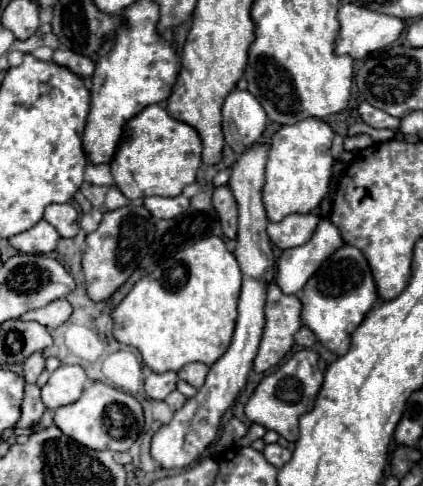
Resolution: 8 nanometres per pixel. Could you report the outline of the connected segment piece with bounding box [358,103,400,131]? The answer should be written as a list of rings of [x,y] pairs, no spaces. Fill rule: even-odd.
[[[362,103],[358,107],[358,113],[360,113],[362,121],[366,125],[370,125],[370,127],[376,127],[376,129],[392,129],[392,131],[396,131],[400,127],[400,119],[390,117],[388,113],[372,107],[370,103]]]

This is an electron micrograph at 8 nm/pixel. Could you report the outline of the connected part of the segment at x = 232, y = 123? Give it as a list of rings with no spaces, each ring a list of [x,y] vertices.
[[[234,89],[222,105],[222,131],[236,155],[256,143],[266,129],[266,111],[248,91]]]

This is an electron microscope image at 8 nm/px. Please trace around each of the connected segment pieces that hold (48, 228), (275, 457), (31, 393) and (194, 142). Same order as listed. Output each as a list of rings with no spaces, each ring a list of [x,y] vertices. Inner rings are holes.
[[[38,221],[32,229],[10,237],[10,245],[16,251],[22,253],[30,253],[30,255],[42,255],[42,253],[50,253],[56,249],[60,235],[58,231],[48,223],[48,221]]]
[[[272,443],[272,445],[266,445],[264,457],[266,457],[268,463],[272,463],[276,469],[280,469],[284,463],[288,463],[288,459],[292,457],[292,453],[288,449],[280,447],[278,443]]]
[[[26,385],[24,391],[24,401],[22,401],[22,417],[16,423],[16,427],[30,427],[34,423],[40,421],[40,417],[44,415],[46,407],[40,399],[40,387],[38,385]]]
[[[150,105],[126,123],[124,137],[110,161],[112,177],[118,189],[128,199],[144,199],[150,195],[176,197],[182,187],[196,181],[196,171],[202,163],[202,143],[198,133],[168,115],[162,105]]]

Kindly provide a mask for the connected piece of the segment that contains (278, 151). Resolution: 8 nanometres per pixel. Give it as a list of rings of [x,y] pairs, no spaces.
[[[314,117],[302,119],[294,125],[282,125],[272,141],[266,163],[266,177],[262,187],[262,201],[270,221],[280,221],[292,213],[312,213],[328,193],[332,175],[332,129]]]

